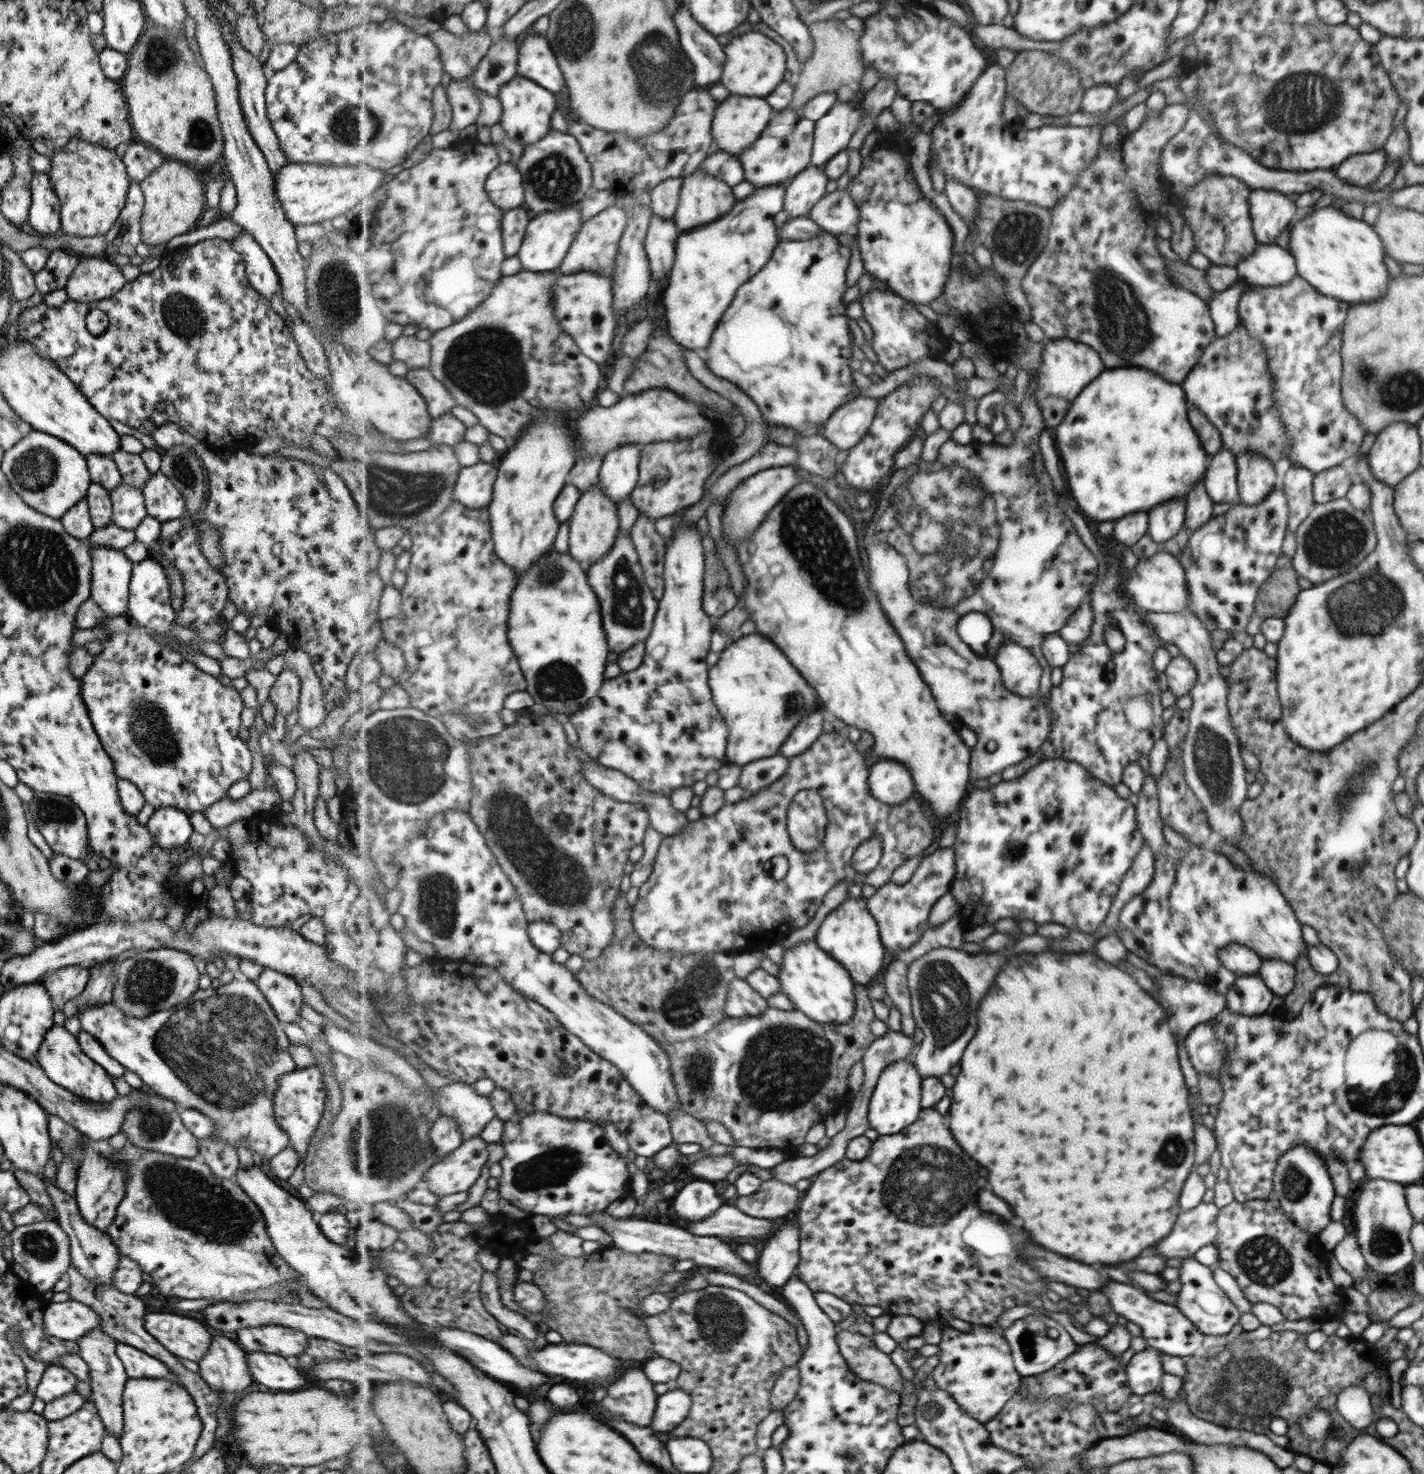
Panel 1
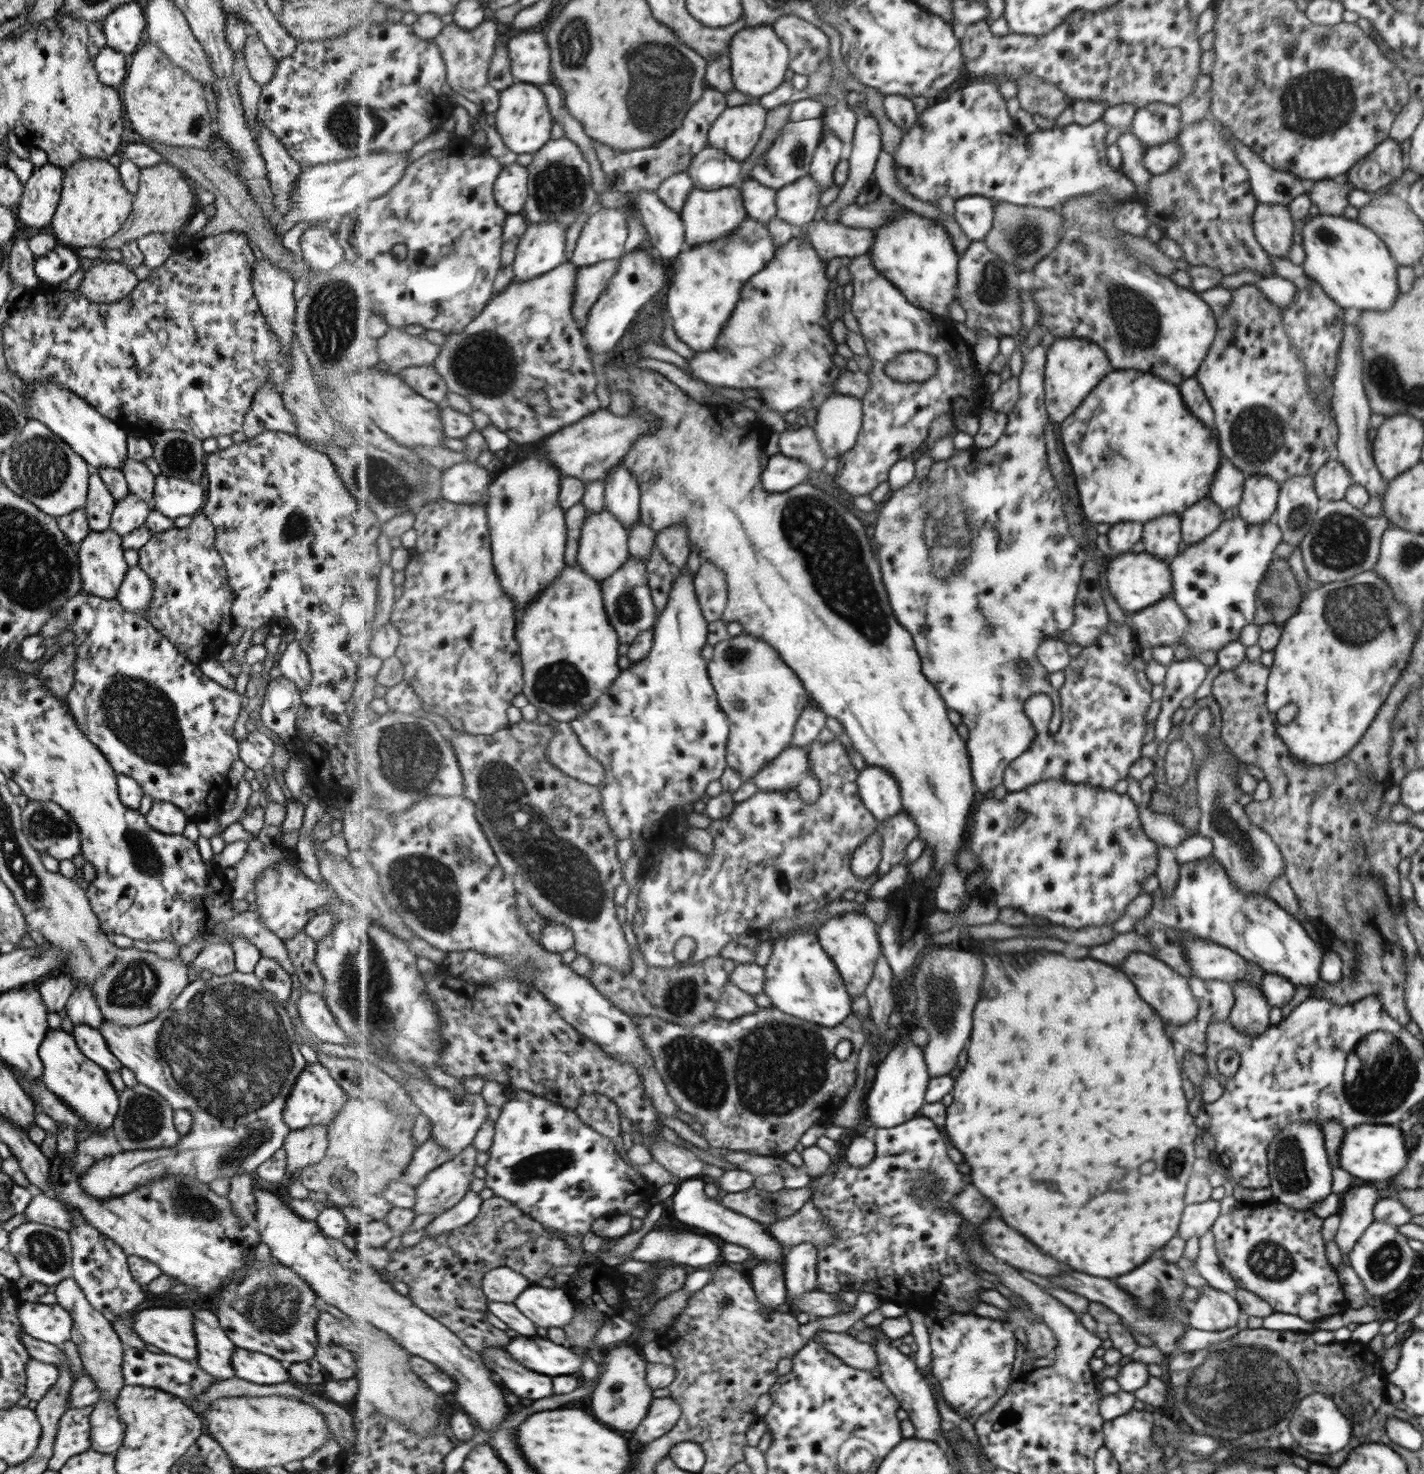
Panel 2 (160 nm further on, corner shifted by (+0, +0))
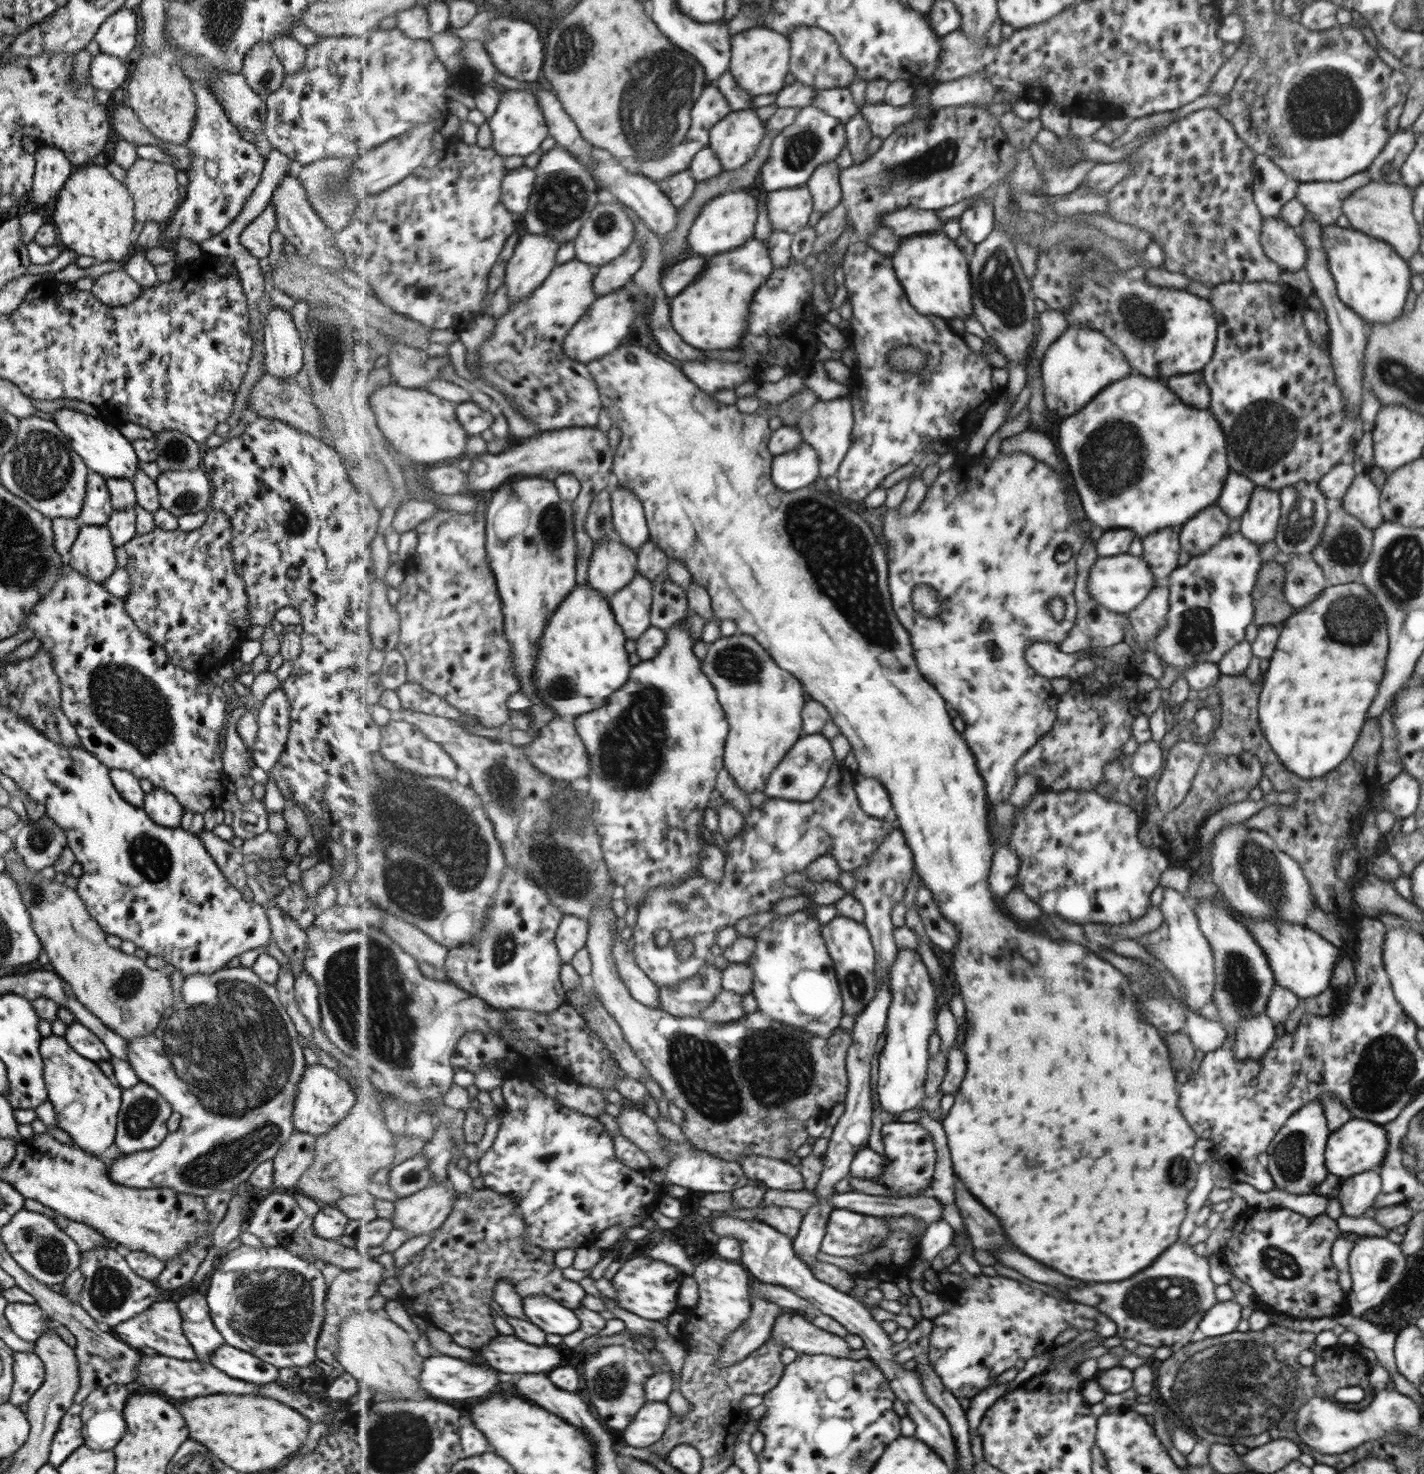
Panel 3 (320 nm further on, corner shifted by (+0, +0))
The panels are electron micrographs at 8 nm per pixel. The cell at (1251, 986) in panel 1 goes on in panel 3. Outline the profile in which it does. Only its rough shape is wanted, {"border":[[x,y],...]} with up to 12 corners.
{"border":[[1265,1012],[1235,1028],[1235,1058],[1260,1060],[1274,1042]]}

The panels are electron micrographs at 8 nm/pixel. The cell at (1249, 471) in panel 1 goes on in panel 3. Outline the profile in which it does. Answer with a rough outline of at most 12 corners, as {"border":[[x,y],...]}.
{"border":[[1254,486],[1239,533],[1265,545],[1280,516],[1277,492]]}

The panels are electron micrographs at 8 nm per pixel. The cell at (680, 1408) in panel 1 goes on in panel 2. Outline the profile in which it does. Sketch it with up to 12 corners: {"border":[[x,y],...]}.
{"border":[[672,1396],[656,1398],[635,1438],[665,1436],[682,1412]]}

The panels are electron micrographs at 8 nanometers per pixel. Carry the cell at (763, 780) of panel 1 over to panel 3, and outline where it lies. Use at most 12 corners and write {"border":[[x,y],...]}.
{"border":[[822,732],[803,734],[774,770],[770,798],[814,801],[835,762]]}

